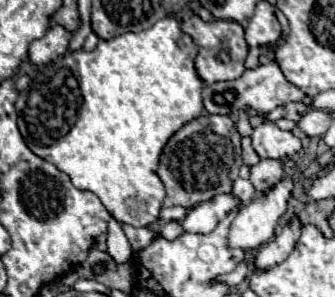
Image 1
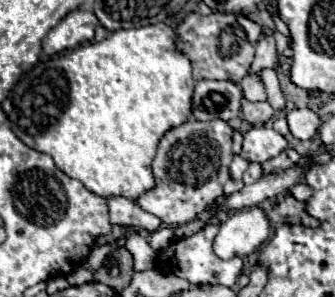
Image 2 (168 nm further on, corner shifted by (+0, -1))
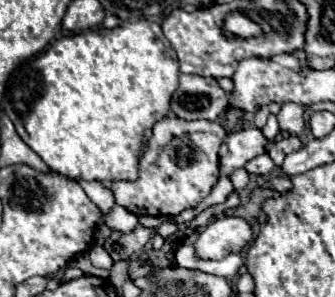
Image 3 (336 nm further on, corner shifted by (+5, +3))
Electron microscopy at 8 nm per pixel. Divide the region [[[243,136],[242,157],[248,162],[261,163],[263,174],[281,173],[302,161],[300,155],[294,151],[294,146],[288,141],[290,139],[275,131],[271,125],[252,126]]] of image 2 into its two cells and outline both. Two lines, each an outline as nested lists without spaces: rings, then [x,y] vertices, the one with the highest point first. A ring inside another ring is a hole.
[[[271,125],[252,126],[243,136],[241,154],[248,162],[264,163],[291,145],[290,139],[275,131]]]
[[[290,145],[280,155],[261,163],[263,174],[281,173],[281,171],[286,171],[295,167],[296,164],[301,163],[300,155],[294,151],[293,147]]]

